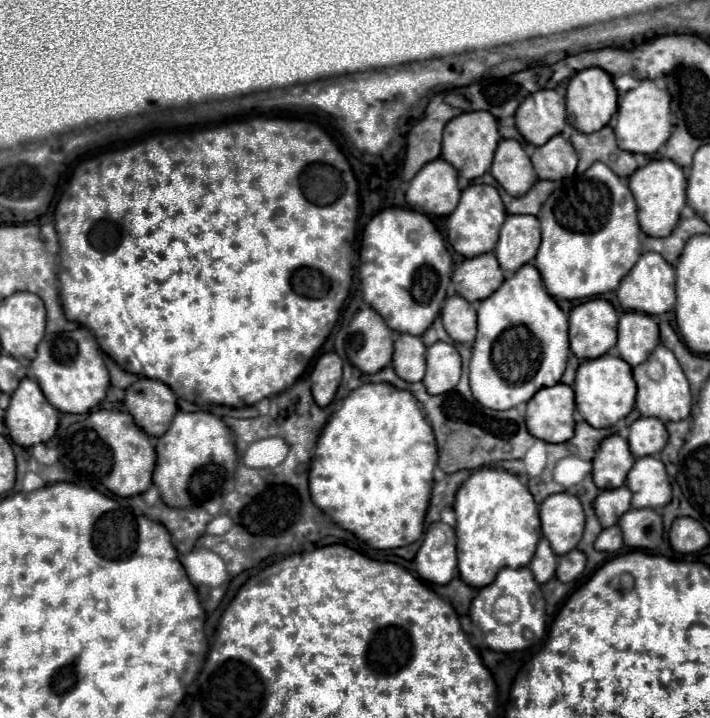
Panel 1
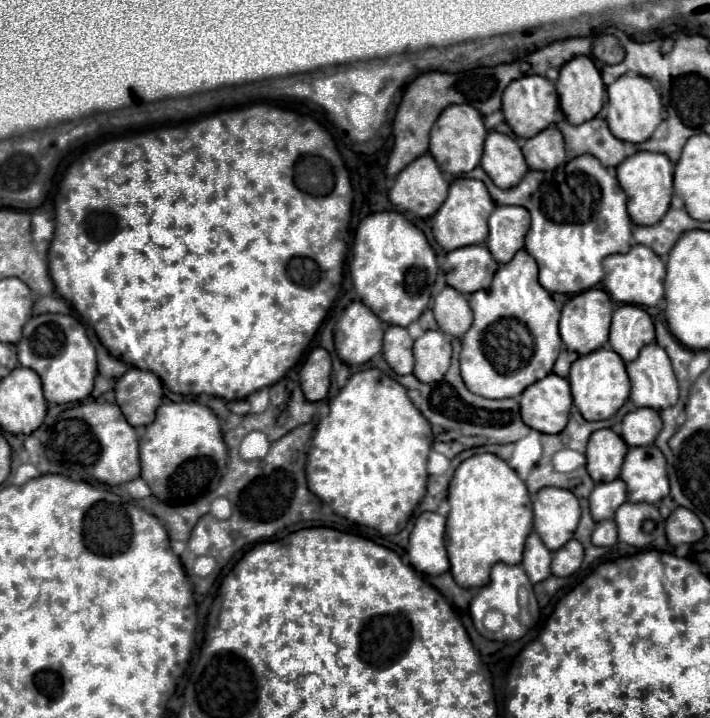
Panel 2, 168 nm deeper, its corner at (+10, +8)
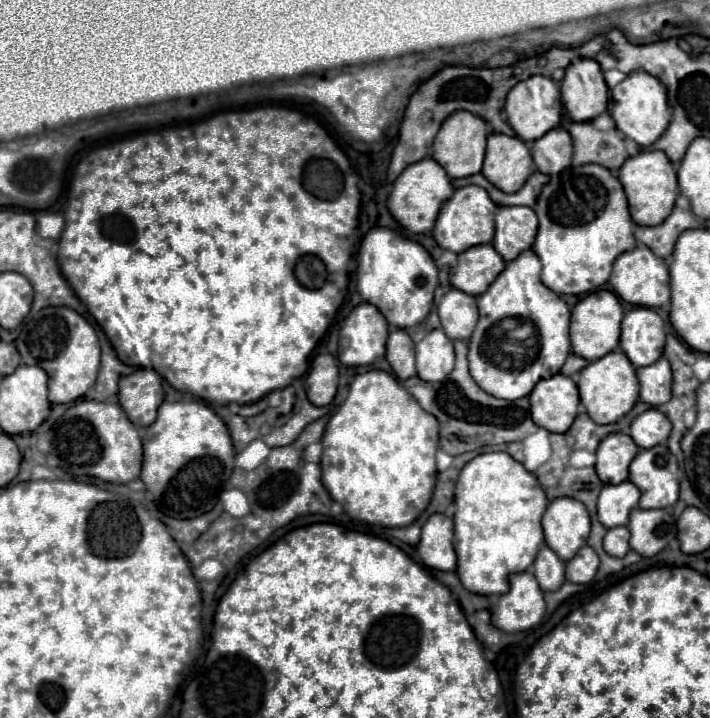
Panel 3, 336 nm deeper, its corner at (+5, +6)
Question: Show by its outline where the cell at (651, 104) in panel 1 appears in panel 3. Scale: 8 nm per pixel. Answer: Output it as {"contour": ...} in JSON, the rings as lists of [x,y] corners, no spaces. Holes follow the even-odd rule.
{"contour":[[[632,72],[628,74],[616,88],[610,90],[612,94],[612,118],[616,122],[616,128],[630,140],[634,140],[640,146],[650,146],[658,140],[658,136],[666,130],[670,122],[670,108],[666,98],[666,88],[662,82],[646,72]]]}

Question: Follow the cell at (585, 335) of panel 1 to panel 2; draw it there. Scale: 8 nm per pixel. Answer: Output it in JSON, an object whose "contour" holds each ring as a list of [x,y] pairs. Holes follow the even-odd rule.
{"contour":[[[599,288],[585,290],[577,296],[573,296],[561,312],[561,322],[559,322],[559,336],[565,344],[567,350],[577,352],[577,354],[589,354],[599,350],[607,340],[609,340],[609,324],[613,316],[613,300],[609,300],[609,294]]]}

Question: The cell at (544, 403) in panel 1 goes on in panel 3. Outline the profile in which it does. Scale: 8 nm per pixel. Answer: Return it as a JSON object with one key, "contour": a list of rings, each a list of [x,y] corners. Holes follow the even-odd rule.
{"contour":[[[554,374],[552,378],[540,380],[536,388],[530,394],[530,416],[532,420],[540,426],[546,428],[548,432],[568,432],[572,426],[576,412],[578,412],[578,388],[572,378],[564,374]]]}

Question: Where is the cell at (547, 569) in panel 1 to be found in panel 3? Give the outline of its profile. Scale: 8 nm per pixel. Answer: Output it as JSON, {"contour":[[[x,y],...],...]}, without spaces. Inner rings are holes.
{"contour":[[[544,546],[534,564],[532,564],[532,572],[538,578],[538,584],[542,586],[542,590],[558,590],[564,582],[564,562],[548,548]]]}

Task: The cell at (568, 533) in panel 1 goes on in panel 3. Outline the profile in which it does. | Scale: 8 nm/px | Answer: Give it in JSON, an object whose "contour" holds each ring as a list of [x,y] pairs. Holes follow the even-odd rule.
{"contour":[[[562,496],[554,498],[548,504],[542,516],[542,528],[546,544],[562,560],[570,560],[578,552],[578,548],[586,544],[586,538],[590,534],[590,516],[582,502]]]}

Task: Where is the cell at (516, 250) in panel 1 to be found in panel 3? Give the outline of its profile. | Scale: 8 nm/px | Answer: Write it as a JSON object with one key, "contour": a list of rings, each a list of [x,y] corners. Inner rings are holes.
{"contour":[[[502,206],[495,215],[495,234],[492,246],[506,262],[514,260],[520,252],[532,248],[538,220],[534,210],[526,206]]]}

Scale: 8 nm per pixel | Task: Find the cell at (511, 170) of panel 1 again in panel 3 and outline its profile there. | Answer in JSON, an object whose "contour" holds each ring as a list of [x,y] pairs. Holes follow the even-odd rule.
{"contour":[[[490,134],[486,158],[482,166],[482,174],[494,182],[500,190],[516,192],[534,172],[534,162],[524,146],[524,142],[516,136]]]}

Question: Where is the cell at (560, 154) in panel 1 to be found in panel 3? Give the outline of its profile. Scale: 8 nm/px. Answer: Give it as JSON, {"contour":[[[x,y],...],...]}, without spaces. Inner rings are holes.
{"contour":[[[554,128],[542,138],[534,140],[532,158],[542,174],[558,174],[570,166],[572,140],[564,128]]]}

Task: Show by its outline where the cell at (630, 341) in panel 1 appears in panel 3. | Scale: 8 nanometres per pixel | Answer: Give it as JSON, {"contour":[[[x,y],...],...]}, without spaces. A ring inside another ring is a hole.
{"contour":[[[632,308],[622,320],[620,348],[640,368],[654,364],[664,350],[664,324],[652,308]]]}

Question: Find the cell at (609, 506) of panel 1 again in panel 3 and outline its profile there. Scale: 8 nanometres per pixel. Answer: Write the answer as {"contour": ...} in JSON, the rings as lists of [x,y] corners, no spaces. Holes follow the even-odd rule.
{"contour":[[[620,482],[618,486],[604,486],[598,496],[598,520],[606,528],[624,526],[628,512],[638,506],[640,490],[632,482]]]}

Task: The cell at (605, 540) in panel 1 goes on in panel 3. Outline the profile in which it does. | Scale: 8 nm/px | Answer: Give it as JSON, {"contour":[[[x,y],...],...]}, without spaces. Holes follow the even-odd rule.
{"contour":[[[616,526],[616,528],[610,528],[604,536],[604,550],[610,554],[610,556],[616,556],[616,558],[622,558],[630,546],[628,546],[628,538],[630,538],[630,532],[626,530],[626,526]]]}

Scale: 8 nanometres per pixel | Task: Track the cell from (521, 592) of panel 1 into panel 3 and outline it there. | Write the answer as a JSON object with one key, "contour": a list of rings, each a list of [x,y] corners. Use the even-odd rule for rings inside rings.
{"contour":[[[518,572],[508,576],[510,590],[502,594],[490,608],[492,624],[508,634],[534,628],[546,610],[542,590],[532,572]]]}

